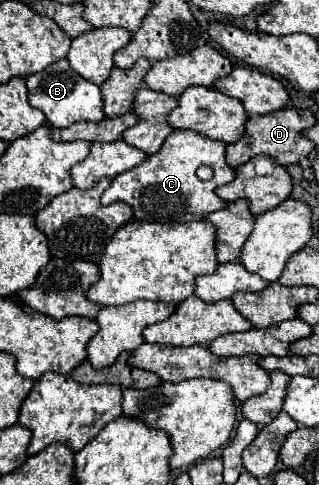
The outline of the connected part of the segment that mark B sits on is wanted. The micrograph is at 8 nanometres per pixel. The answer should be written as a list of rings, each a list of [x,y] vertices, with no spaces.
[[[61,59],[49,67],[45,67],[41,73],[33,73],[27,79],[29,89],[29,103],[37,109],[41,109],[53,127],[69,127],[75,121],[101,121],[105,119],[103,107],[101,107],[101,89],[81,75],[77,75],[67,59]]]

